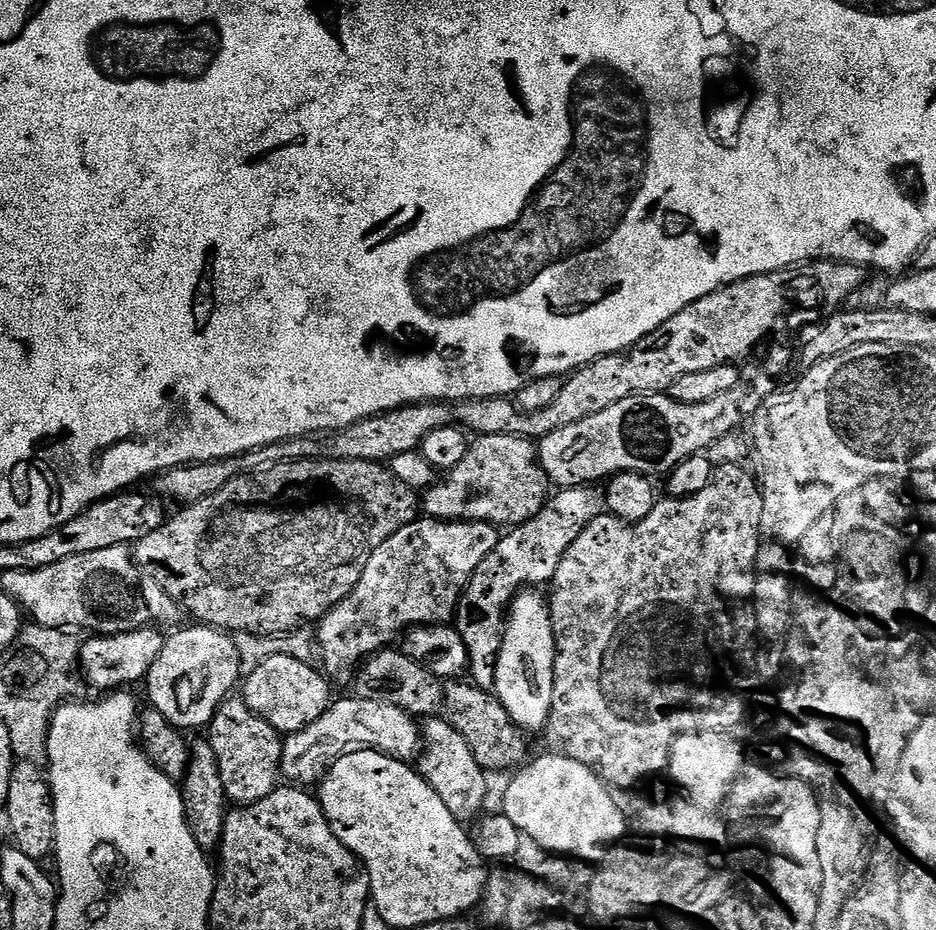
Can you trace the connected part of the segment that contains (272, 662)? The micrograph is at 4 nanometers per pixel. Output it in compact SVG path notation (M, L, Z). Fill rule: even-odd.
M265 655L255 670L243 677L242 695L246 706L250 706L256 716L261 716L281 734L301 732L328 711L334 700L328 689L329 677L323 671L316 669L315 672L314 668L311 663L299 661L298 658Z

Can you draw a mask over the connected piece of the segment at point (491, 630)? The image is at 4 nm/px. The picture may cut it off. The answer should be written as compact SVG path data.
M599 487L559 489L537 516L531 516L526 523L508 530L512 532L505 531L494 550L482 558L456 603L454 617L454 627L458 634L462 634L462 642L466 644L471 683L479 688L495 689L496 658L500 653L506 613L513 597L524 585L544 586L551 582L558 570L558 562L572 540L593 516L601 515L601 512L602 492Z

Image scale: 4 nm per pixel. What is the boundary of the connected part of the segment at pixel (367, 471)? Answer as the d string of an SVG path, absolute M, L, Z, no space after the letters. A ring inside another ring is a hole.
M288 460L285 464L272 464L261 472L244 472L241 476L229 475L228 480L217 492L204 496L183 505L181 512L176 512L165 519L158 530L146 534L141 540L135 541L134 559L136 564L181 609L184 608L193 616L192 620L201 625L211 625L225 633L233 634L238 631L248 631L261 638L278 637L301 627L302 622L319 622L330 609L342 602L352 592L352 587L358 582L360 570L365 560L374 549L380 545L389 534L396 532L413 519L418 512L417 489L406 486L392 473L391 467L385 466L379 460Z

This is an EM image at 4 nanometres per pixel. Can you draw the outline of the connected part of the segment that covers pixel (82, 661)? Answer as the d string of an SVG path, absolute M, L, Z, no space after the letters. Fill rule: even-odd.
M156 626L137 628L135 632L123 632L117 636L93 635L85 639L78 649L78 668L89 685L100 690L118 690L132 686L147 677L165 644L165 633Z

